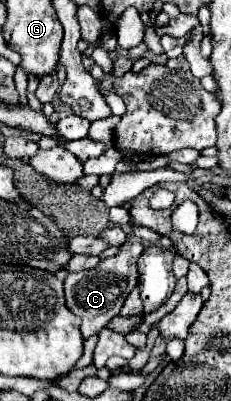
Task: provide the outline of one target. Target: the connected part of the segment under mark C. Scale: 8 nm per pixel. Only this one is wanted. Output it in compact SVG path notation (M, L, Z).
M127 241L121 245L119 255L103 259L99 267L87 269L81 273L69 273L65 279L65 297L67 297L67 307L83 319L81 323L81 333L83 337L91 337L99 333L107 321L111 321L115 315L119 315L119 309L127 295L133 291L133 287L139 281L139 271L137 271L137 259L143 253L141 241Z

